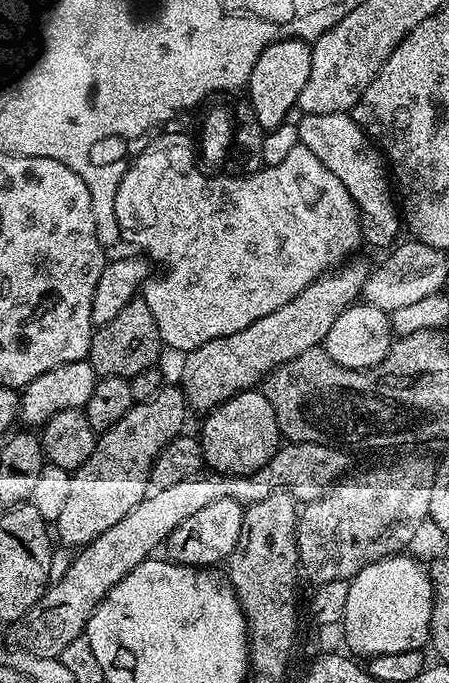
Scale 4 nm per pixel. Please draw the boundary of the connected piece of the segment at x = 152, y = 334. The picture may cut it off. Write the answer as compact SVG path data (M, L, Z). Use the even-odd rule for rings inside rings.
M134 298L126 302L126 306L122 306L114 318L110 318L110 322L99 325L93 331L92 345L86 359L97 377L131 378L142 374L142 370L150 370L161 363L160 348L162 349L162 341L158 334L158 322L154 322L150 306L146 306L143 298Z

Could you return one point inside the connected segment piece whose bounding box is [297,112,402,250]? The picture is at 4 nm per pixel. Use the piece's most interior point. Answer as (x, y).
(337, 141)

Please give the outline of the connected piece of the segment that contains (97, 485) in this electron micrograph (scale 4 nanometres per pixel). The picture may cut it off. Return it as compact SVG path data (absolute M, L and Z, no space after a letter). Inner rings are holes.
M165 386L154 394L154 398L133 403L129 410L110 430L99 433L96 448L86 462L82 462L70 475L70 491L62 514L54 522L54 532L72 550L92 544L114 522L122 522L138 502L142 502L150 491L148 475L157 454L175 436L185 431L184 419L190 415L183 387Z

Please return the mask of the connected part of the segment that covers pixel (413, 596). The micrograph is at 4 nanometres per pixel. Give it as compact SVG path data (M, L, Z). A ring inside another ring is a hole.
M397 554L395 556L387 556L384 560L374 562L370 566L363 568L357 576L352 577L350 581L350 594L346 594L346 614L342 621L342 629L344 628L344 640L348 643L347 651L353 657L371 658L381 656L382 654L402 654L406 650L420 650L429 643L430 633L432 630L432 580L428 576L427 567L416 560L411 560L408 554Z

